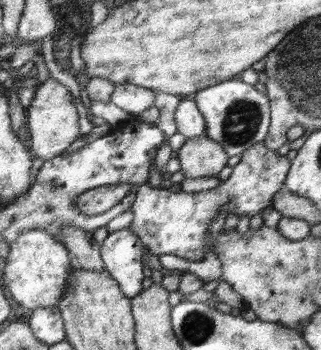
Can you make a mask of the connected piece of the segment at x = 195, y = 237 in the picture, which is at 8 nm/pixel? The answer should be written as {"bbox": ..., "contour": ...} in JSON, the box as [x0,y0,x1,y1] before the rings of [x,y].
{"bbox":[78,142,291,262],"contour":[[[262,142],[255,143],[241,153],[241,160],[232,167],[232,175],[214,189],[187,193],[149,185],[119,183],[87,190],[78,198],[78,209],[87,215],[101,214],[121,203],[127,193],[135,193],[134,203],[130,206],[133,220],[128,228],[142,240],[148,252],[151,251],[158,257],[161,254],[175,254],[199,262],[208,251],[206,234],[213,218],[222,210],[226,211],[226,216],[233,212],[238,218],[248,216],[251,219],[252,216],[261,214],[264,208],[271,206],[273,194],[278,194],[279,188],[286,182],[291,161],[285,155],[279,156],[277,151],[267,148]]]}

